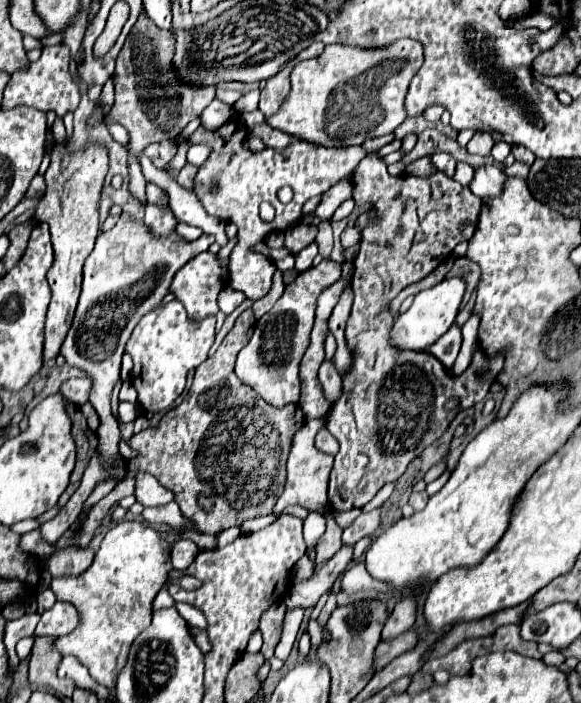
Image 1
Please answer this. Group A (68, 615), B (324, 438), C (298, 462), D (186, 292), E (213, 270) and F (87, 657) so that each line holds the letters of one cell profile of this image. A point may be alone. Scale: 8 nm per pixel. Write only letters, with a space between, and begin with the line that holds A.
A
B
C
D E
F

